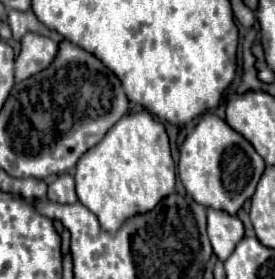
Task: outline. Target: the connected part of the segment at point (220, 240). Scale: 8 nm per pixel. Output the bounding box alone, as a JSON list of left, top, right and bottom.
[208,208,244,262]

